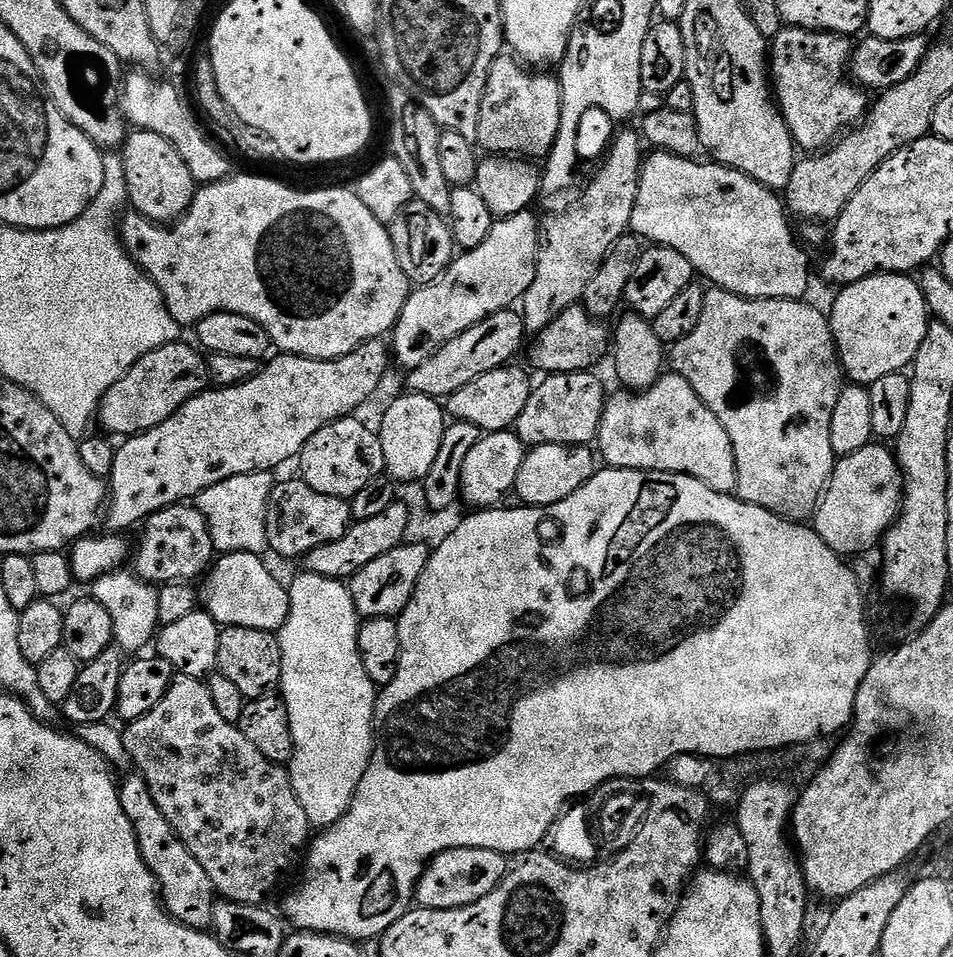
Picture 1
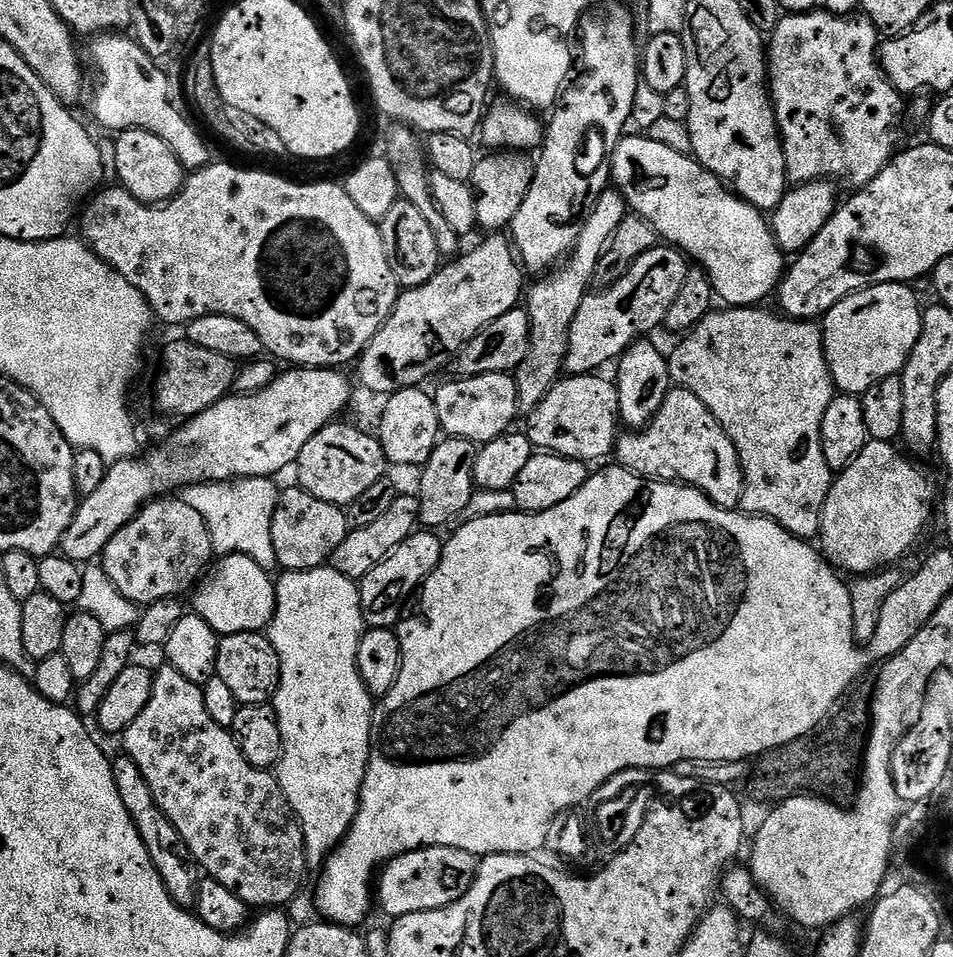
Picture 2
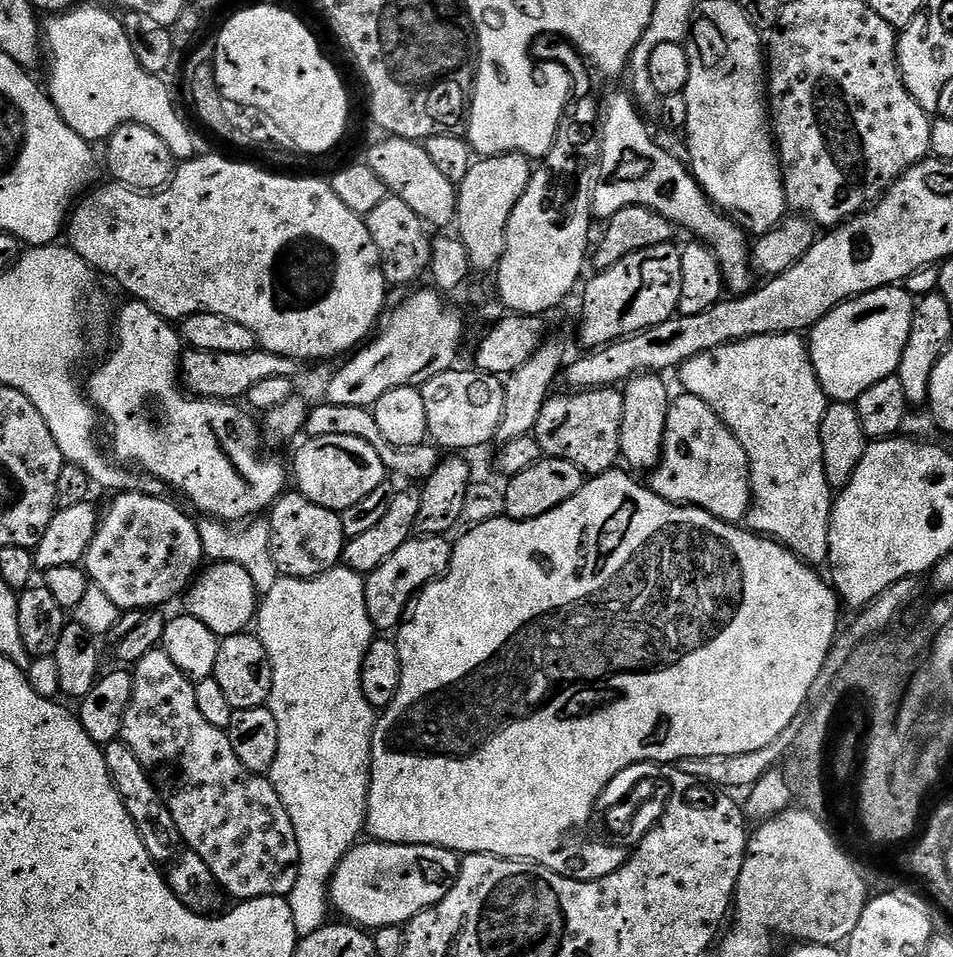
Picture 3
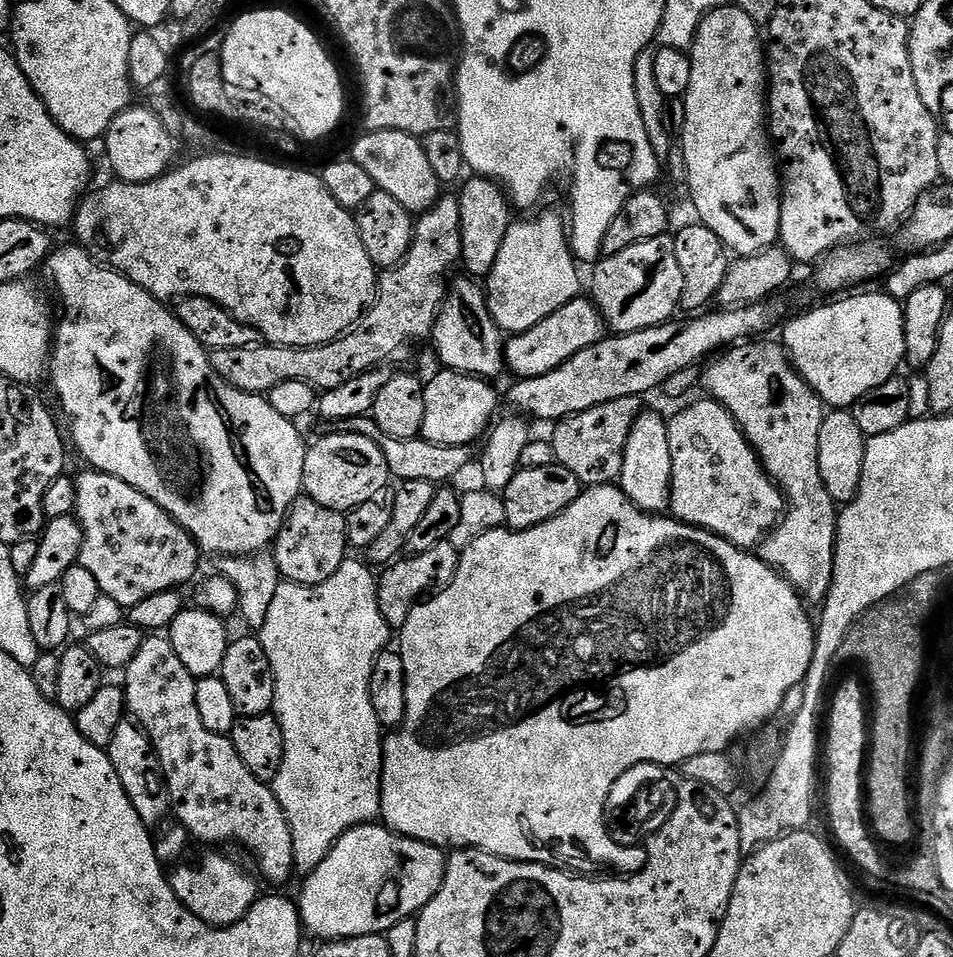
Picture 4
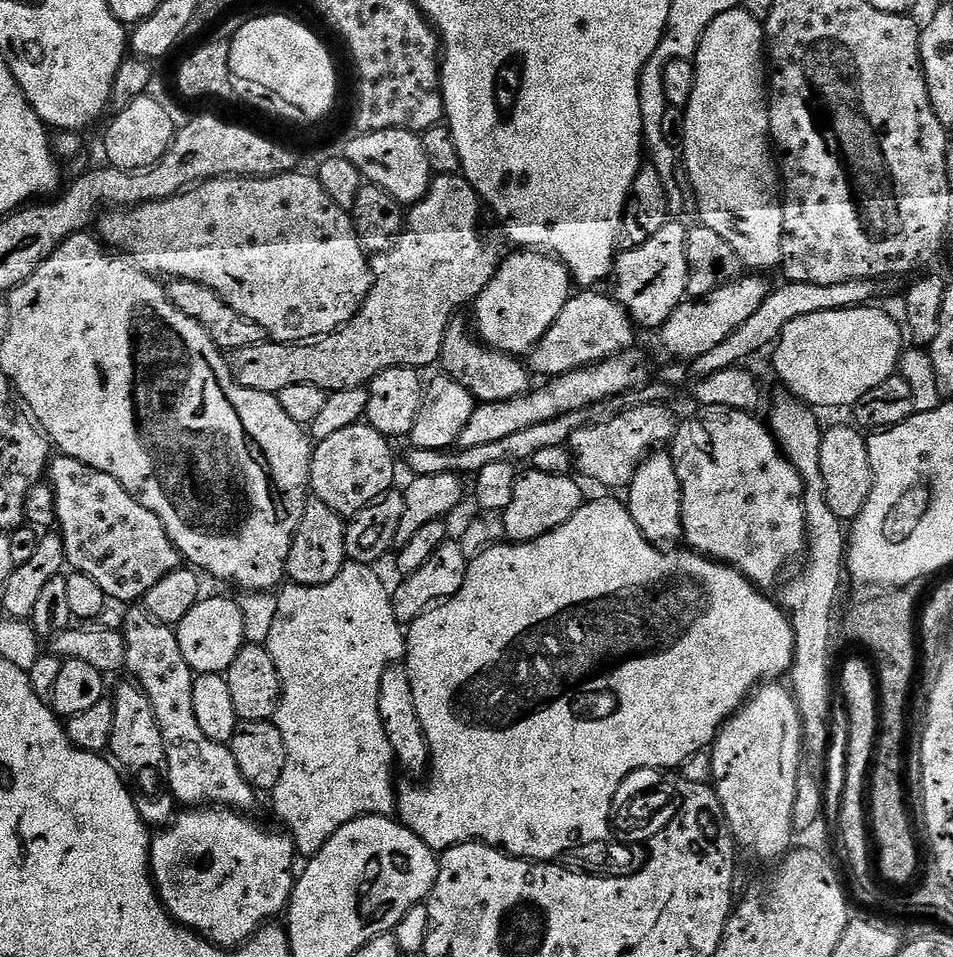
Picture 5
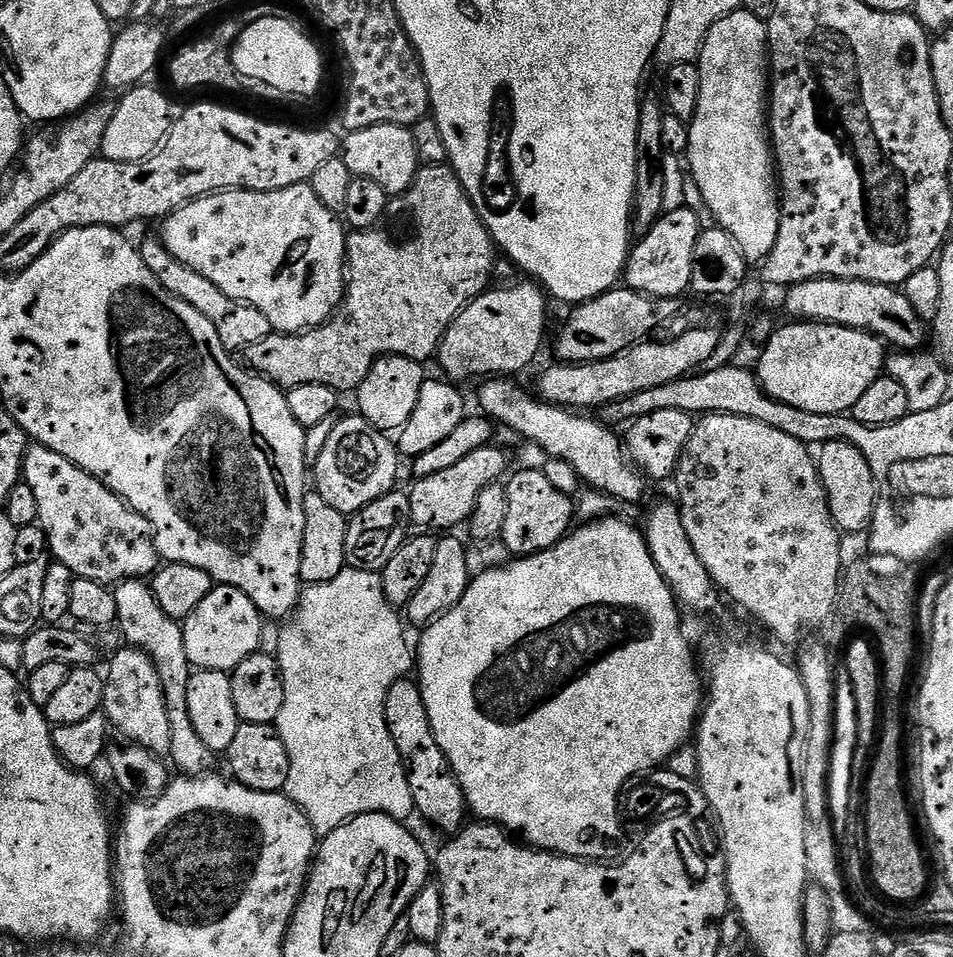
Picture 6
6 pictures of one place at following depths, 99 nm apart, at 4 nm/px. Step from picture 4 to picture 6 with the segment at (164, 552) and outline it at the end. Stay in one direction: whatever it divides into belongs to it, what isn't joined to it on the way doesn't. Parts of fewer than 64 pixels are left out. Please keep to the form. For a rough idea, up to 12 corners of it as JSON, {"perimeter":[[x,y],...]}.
{"perimeter":[[54,450],[23,483],[57,564],[115,586],[161,567],[150,522]]}

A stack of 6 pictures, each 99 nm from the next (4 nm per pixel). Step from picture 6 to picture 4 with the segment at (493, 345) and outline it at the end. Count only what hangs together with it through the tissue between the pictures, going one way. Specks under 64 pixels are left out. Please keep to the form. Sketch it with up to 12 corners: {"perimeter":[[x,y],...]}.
{"perimeter":[[566,220],[512,222],[486,277],[505,334],[581,295]]}

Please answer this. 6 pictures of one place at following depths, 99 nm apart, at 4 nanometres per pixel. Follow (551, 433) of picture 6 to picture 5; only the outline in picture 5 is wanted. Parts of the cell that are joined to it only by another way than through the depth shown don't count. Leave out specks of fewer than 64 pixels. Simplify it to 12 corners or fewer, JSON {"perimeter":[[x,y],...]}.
{"perimeter":[[448,324],[443,375],[482,404],[529,391],[523,359]]}

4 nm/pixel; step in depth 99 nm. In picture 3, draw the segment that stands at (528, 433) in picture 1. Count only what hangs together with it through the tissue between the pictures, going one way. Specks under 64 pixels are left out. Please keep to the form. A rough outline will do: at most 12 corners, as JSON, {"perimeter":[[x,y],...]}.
{"perimeter":[[619,387],[553,394],[538,414],[545,457],[589,477],[621,459]]}

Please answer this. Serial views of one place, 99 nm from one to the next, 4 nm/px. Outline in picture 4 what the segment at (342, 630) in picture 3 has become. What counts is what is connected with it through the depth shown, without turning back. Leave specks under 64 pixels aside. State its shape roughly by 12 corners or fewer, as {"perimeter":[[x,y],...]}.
{"perimeter":[[377,573],[281,582],[258,639],[296,872],[380,814]]}

